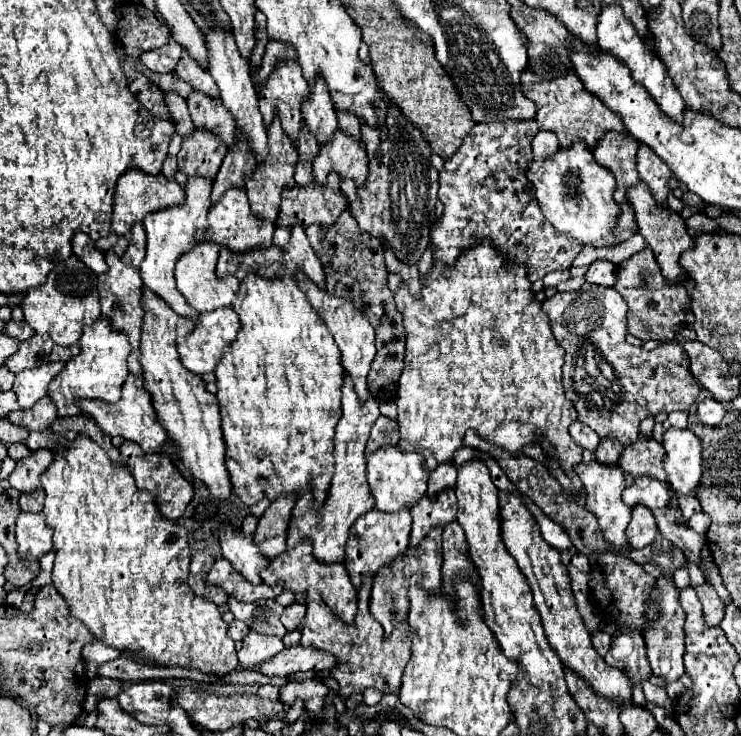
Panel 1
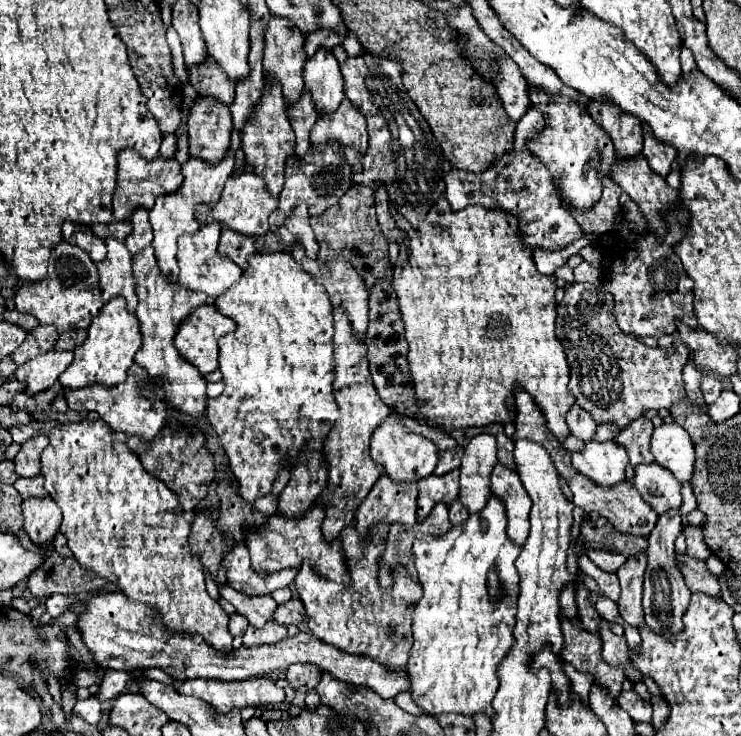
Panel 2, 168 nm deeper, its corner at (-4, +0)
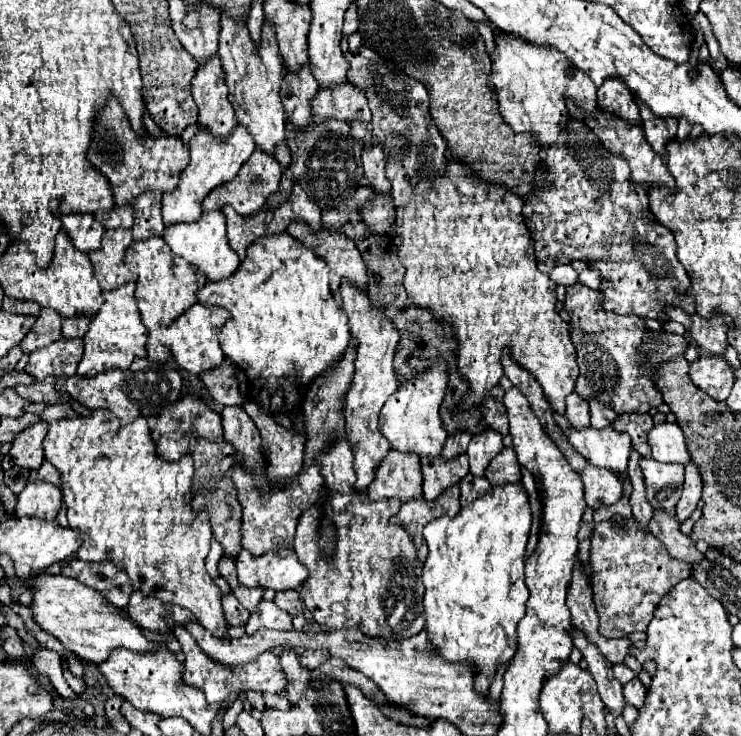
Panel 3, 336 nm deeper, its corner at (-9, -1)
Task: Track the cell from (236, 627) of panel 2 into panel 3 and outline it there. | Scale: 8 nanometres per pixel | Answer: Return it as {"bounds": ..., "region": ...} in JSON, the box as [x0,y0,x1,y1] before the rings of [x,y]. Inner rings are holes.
{"bounds":[222,592,250,626],"region":[[[230,592],[226,596],[222,596],[222,610],[226,616],[226,622],[230,626],[244,626],[250,618],[250,612],[246,612],[246,608],[242,608],[236,600],[236,596]]]}

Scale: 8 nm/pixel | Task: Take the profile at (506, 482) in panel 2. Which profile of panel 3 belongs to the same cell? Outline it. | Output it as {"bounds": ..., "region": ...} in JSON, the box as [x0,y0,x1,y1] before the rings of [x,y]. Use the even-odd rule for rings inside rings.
{"bounds":[484,448,520,484],"region":[[[504,448],[486,468],[484,472],[486,480],[490,484],[508,484],[508,482],[520,482],[520,464],[514,456],[514,448]]]}

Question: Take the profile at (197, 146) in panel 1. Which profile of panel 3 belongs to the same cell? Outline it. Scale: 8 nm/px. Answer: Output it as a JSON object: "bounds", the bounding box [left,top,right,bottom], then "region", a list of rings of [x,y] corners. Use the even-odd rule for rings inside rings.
{"bounds":[192,56,238,138],"region":[[[214,56],[214,60],[206,60],[202,68],[196,68],[192,78],[192,96],[200,110],[198,124],[202,128],[208,128],[212,134],[222,138],[238,124],[228,100],[228,88],[224,84],[224,72],[218,56]]]}

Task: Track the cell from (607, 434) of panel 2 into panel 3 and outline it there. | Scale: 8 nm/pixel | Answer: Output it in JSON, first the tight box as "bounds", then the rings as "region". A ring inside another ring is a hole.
{"bounds":[588,400,616,428],"region":[[[588,400],[590,404],[590,424],[594,428],[606,428],[612,426],[616,412],[612,408],[606,408],[606,404],[598,404],[598,400]]]}

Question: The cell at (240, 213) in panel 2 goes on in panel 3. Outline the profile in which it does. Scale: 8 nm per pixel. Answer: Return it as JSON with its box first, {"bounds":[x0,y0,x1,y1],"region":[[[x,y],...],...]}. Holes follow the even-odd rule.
{"bounds":[202,148,282,216],"region":[[[256,148],[250,156],[250,160],[246,160],[246,164],[240,168],[240,174],[236,176],[236,180],[230,180],[218,188],[214,188],[210,194],[204,199],[202,203],[203,211],[210,211],[222,208],[222,206],[232,206],[238,214],[242,216],[248,216],[248,214],[256,214],[264,204],[266,204],[266,198],[270,194],[274,194],[278,190],[278,184],[280,184],[280,176],[282,176],[282,170],[280,170],[280,164],[278,160]]]}

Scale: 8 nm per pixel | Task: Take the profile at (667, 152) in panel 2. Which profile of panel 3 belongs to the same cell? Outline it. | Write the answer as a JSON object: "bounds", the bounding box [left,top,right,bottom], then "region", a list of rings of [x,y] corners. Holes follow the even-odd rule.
{"bounds":[638,104,678,156],"region":[[[638,104],[640,108],[640,116],[642,116],[642,126],[644,126],[644,134],[650,142],[650,146],[664,156],[666,154],[666,144],[676,136],[676,128],[678,128],[678,120],[674,118],[662,118],[662,120],[654,120],[654,116],[650,116],[650,108],[646,108],[646,104]]]}

